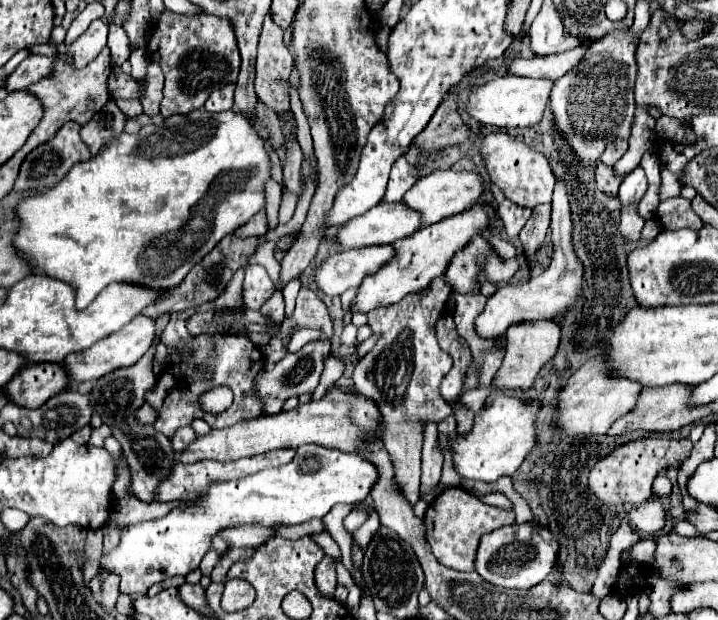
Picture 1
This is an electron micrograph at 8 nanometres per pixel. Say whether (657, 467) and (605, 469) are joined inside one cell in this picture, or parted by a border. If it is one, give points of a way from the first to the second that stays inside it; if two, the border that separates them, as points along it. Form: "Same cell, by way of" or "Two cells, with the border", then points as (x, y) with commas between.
Same cell, by way of (651, 467)

